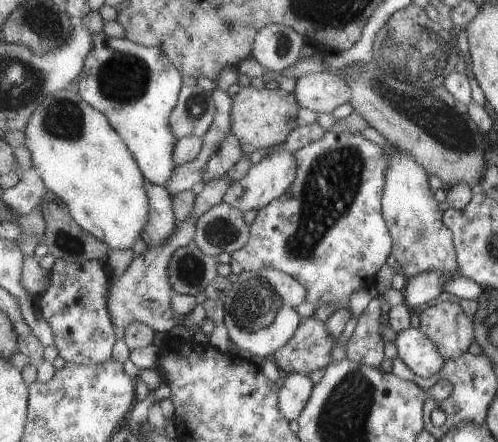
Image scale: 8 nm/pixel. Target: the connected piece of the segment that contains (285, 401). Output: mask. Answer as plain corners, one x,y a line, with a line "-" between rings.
296,372
284,376
284,384
279,391
279,408
288,421
296,423
310,401
314,386
309,375

